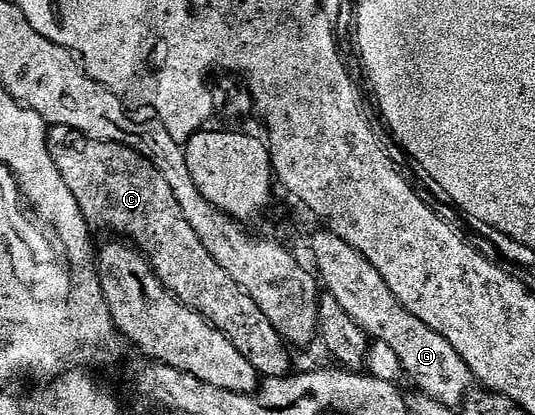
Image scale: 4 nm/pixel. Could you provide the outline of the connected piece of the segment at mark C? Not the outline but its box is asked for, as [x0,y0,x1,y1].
[46,126,291,379]

